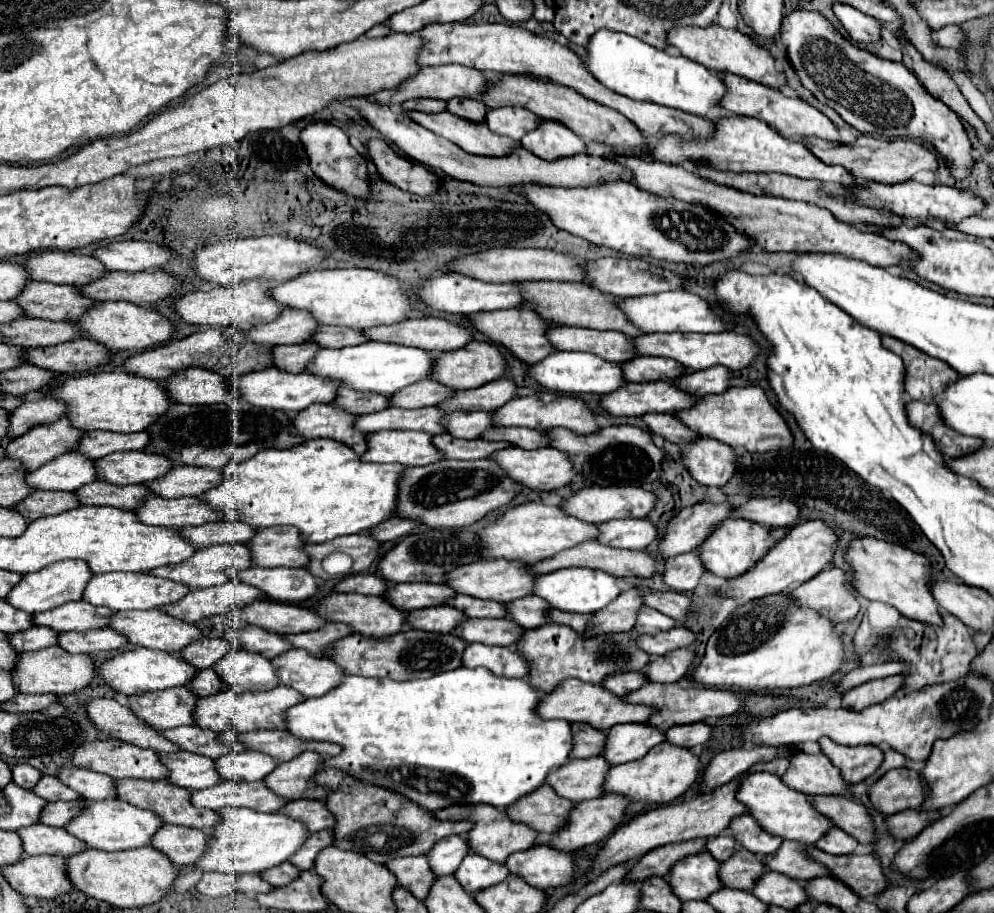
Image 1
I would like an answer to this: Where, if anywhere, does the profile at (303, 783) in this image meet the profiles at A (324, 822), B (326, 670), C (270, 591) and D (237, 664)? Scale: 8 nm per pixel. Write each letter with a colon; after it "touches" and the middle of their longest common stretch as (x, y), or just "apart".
A: touches (305, 798)
B: apart
C: apart
D: apart

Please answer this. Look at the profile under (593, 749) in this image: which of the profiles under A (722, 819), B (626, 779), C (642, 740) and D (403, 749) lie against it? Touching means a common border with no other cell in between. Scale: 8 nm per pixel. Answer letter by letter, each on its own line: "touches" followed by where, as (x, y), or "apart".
A: apart
B: apart
C: touches (604, 743)
D: touches (571, 741)

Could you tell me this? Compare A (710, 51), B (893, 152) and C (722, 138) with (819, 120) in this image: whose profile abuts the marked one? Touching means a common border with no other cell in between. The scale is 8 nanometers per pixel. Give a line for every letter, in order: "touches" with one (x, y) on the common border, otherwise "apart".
A: touches (752, 80)
B: touches (822, 139)
C: touches (770, 126)

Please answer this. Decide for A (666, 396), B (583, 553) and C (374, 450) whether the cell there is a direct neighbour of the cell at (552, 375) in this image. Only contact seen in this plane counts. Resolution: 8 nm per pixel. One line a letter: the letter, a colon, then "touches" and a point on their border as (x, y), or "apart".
A: touches (613, 390)
B: apart
C: apart

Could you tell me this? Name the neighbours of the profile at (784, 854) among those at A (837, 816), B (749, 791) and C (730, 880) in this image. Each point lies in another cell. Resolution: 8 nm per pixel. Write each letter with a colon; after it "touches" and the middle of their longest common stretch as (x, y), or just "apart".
A: apart
B: touches (794, 841)
C: touches (763, 863)

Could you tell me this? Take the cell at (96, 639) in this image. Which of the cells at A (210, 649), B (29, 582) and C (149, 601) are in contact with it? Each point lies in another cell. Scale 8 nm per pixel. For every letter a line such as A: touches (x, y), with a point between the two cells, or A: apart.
A: apart
B: apart
C: apart

